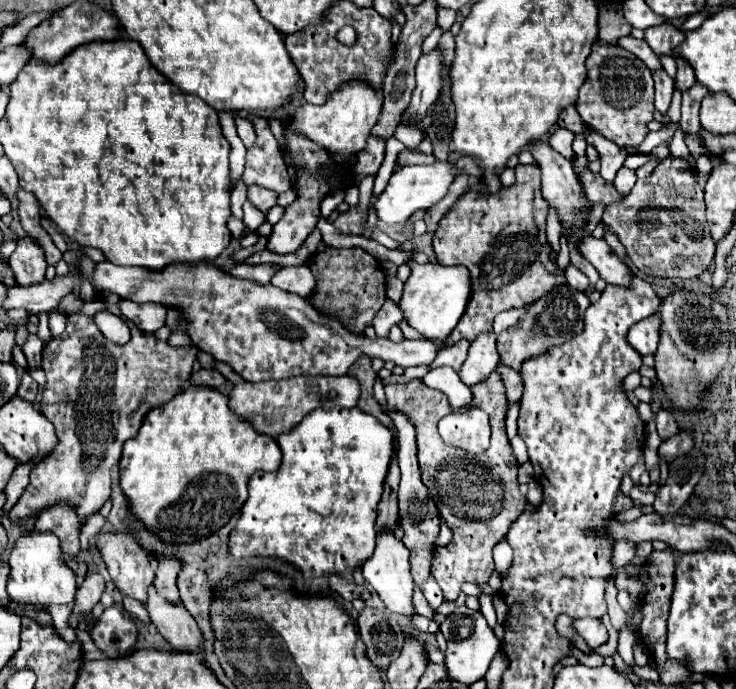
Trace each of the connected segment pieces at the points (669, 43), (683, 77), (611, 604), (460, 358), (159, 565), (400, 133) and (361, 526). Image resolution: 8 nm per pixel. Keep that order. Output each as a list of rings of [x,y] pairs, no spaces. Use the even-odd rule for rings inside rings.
[[[662,23],[660,27],[646,29],[646,43],[652,47],[656,55],[674,55],[674,49],[682,41],[684,41],[684,33],[670,23]],[[678,33],[680,33],[680,39],[678,39]]]
[[[676,59],[678,61],[678,75],[676,75],[676,87],[680,91],[686,91],[690,89],[694,83],[696,83],[696,75],[692,71],[692,67],[688,67],[688,63],[684,63],[682,59]]]
[[[610,580],[606,583],[606,602],[608,607],[608,615],[612,625],[620,630],[626,626],[627,622],[627,613],[623,611],[617,601],[618,590],[614,585],[614,581]]]
[[[458,341],[458,343],[454,343],[454,345],[450,345],[450,347],[442,347],[440,351],[438,351],[438,355],[436,355],[436,359],[432,361],[432,365],[430,367],[442,367],[442,365],[450,365],[450,367],[454,367],[456,371],[462,367],[462,363],[466,361],[466,355],[468,355],[468,347],[470,347],[470,343],[468,341]]]
[[[158,555],[156,557],[156,577],[154,577],[154,585],[158,589],[158,593],[168,599],[174,605],[181,603],[176,580],[180,573],[180,567],[184,567],[184,563],[180,563],[180,559],[172,557],[172,555]]]
[[[400,123],[394,137],[398,141],[402,141],[406,145],[406,149],[416,149],[422,141],[424,141],[424,131],[420,131],[416,125],[408,125],[408,123]]]
[[[358,407],[332,409],[332,411],[316,409],[316,411],[308,413],[298,423],[296,429],[280,435],[278,437],[278,445],[280,445],[280,449],[284,453],[280,469],[276,473],[256,473],[256,475],[252,475],[252,479],[248,483],[248,501],[242,507],[242,515],[240,515],[238,525],[230,533],[230,557],[234,557],[234,559],[254,557],[254,555],[260,555],[260,557],[282,557],[282,559],[294,563],[296,567],[300,567],[304,577],[322,577],[322,575],[332,575],[332,573],[338,573],[338,575],[344,575],[344,577],[352,577],[356,565],[362,563],[364,559],[368,559],[372,555],[372,551],[374,551],[376,509],[378,509],[378,501],[380,501],[380,495],[382,495],[382,489],[384,489],[384,479],[386,479],[386,473],[388,473],[388,467],[390,467],[390,459],[392,459],[392,453],[394,453],[394,433],[392,433],[392,429],[382,425],[372,415],[360,411]]]

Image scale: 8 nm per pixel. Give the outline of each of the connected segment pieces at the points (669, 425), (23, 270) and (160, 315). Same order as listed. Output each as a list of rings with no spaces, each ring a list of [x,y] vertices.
[[[668,409],[658,411],[658,415],[656,415],[656,429],[658,429],[658,435],[660,435],[662,439],[668,439],[668,437],[676,435],[676,433],[678,433],[676,417],[674,417]]]
[[[28,237],[18,239],[18,247],[12,253],[8,263],[20,285],[30,285],[34,281],[40,281],[48,267],[42,247],[34,239],[28,239]]]
[[[120,301],[120,309],[122,313],[132,319],[138,329],[154,333],[164,325],[166,319],[166,307],[158,305],[158,303],[132,303],[132,301]]]

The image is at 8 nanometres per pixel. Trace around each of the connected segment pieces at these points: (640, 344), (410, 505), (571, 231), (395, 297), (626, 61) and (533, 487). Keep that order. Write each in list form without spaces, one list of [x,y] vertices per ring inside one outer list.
[[[650,315],[648,319],[636,323],[630,333],[628,333],[628,341],[630,345],[640,353],[640,355],[648,355],[654,353],[658,347],[658,337],[660,335],[660,315]]]
[[[386,411],[386,415],[390,415],[396,431],[398,431],[398,467],[402,471],[402,481],[400,481],[400,489],[398,489],[398,523],[404,529],[404,537],[402,543],[408,547],[410,551],[410,563],[412,563],[412,575],[416,585],[422,585],[428,575],[430,575],[430,563],[432,563],[432,555],[434,555],[434,547],[436,547],[436,539],[440,535],[440,515],[436,509],[434,499],[430,497],[428,487],[422,483],[420,477],[420,469],[418,469],[418,459],[416,459],[416,429],[414,423],[400,411]]]
[[[536,143],[536,147],[532,147],[532,157],[536,159],[536,165],[540,167],[542,171],[542,197],[548,201],[550,207],[556,209],[558,213],[558,221],[562,225],[562,237],[568,241],[574,237],[572,245],[578,249],[580,245],[580,237],[576,237],[576,233],[584,233],[586,231],[586,225],[590,221],[590,209],[592,209],[592,203],[582,195],[582,185],[580,181],[576,179],[574,175],[574,169],[572,169],[572,163],[562,157],[560,153],[556,153],[548,143]]]
[[[397,277],[392,278],[386,287],[386,298],[391,299],[393,302],[398,304],[402,292],[403,292],[404,283],[399,280]]]
[[[598,41],[586,61],[588,79],[580,87],[576,109],[582,121],[618,147],[638,147],[648,135],[646,123],[654,119],[654,79],[650,69],[622,47]]]
[[[533,477],[528,484],[527,502],[532,505],[539,505],[542,502],[542,487]]]

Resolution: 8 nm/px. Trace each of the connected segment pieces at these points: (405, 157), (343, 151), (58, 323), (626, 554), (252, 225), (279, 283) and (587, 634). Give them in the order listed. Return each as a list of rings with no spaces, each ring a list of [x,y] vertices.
[[[404,151],[402,155],[402,161],[406,165],[414,165],[414,163],[432,163],[434,161],[434,155],[426,155],[422,151]]]
[[[360,79],[348,81],[336,89],[336,93],[328,95],[328,99],[322,105],[310,105],[302,103],[292,121],[292,129],[304,133],[308,139],[314,139],[316,143],[324,145],[332,159],[336,163],[354,157],[358,151],[364,149],[366,139],[372,131],[372,127],[378,121],[380,109],[382,109],[382,89],[372,87],[372,83],[364,83]]]
[[[58,311],[50,312],[48,326],[52,335],[48,342],[44,342],[44,349],[46,348],[46,345],[48,345],[50,341],[60,337],[64,333],[66,321],[67,316],[64,313]]]
[[[626,539],[616,541],[616,543],[614,543],[614,559],[616,559],[614,565],[616,565],[616,569],[622,567],[622,565],[626,565],[628,561],[632,561],[634,553],[636,553],[636,545],[634,545],[634,543],[630,543],[630,541],[626,541]]]
[[[244,201],[242,209],[244,209],[244,225],[246,225],[250,231],[256,231],[256,229],[264,223],[264,215],[262,215],[250,201]]]
[[[308,265],[284,267],[274,275],[274,287],[308,297],[308,295],[312,295],[312,291],[316,287],[316,279],[314,279],[312,271],[308,269]]]
[[[584,617],[574,621],[574,627],[578,629],[578,633],[586,639],[586,643],[590,647],[600,647],[602,643],[608,641],[608,631],[602,625],[600,619],[592,619],[592,617]]]

